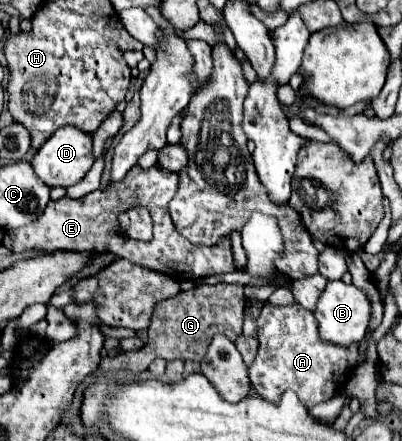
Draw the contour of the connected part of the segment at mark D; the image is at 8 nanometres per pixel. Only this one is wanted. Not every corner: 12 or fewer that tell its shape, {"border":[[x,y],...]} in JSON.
{"border":[[57,129],[31,157],[49,187],[79,183],[95,163],[91,135]]}

